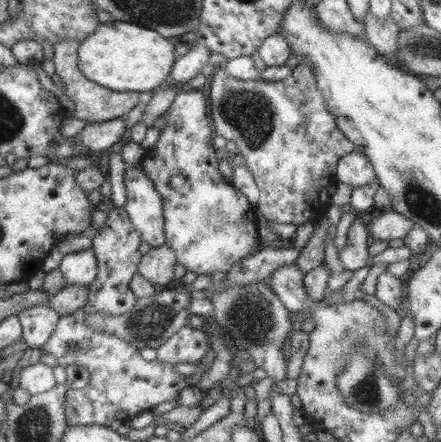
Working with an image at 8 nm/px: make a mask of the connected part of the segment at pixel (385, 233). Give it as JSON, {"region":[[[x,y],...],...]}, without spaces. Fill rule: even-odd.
{"region":[[[381,209],[381,213],[373,217],[367,225],[371,241],[390,241],[390,239],[403,239],[412,228],[412,221],[398,211]]]}

